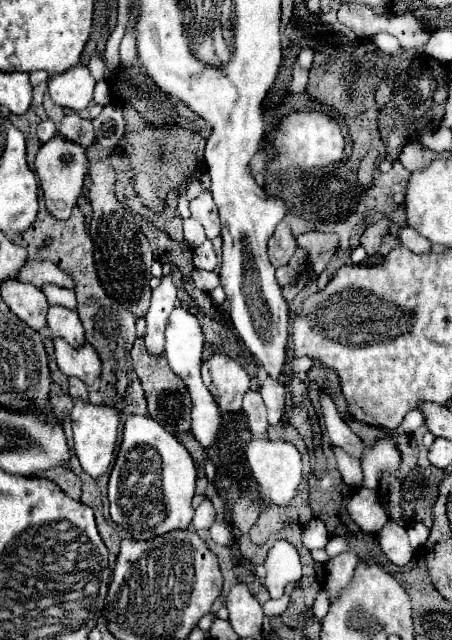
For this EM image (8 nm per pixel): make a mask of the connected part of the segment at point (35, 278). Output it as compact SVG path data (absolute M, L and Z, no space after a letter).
M30 260L22 270L20 270L20 276L18 276L20 282L28 282L28 284L34 284L38 288L46 286L46 284L56 284L60 288L68 288L68 290L76 290L76 284L74 284L74 278L64 272L62 268L58 268L56 264L52 262L36 262L36 260Z

